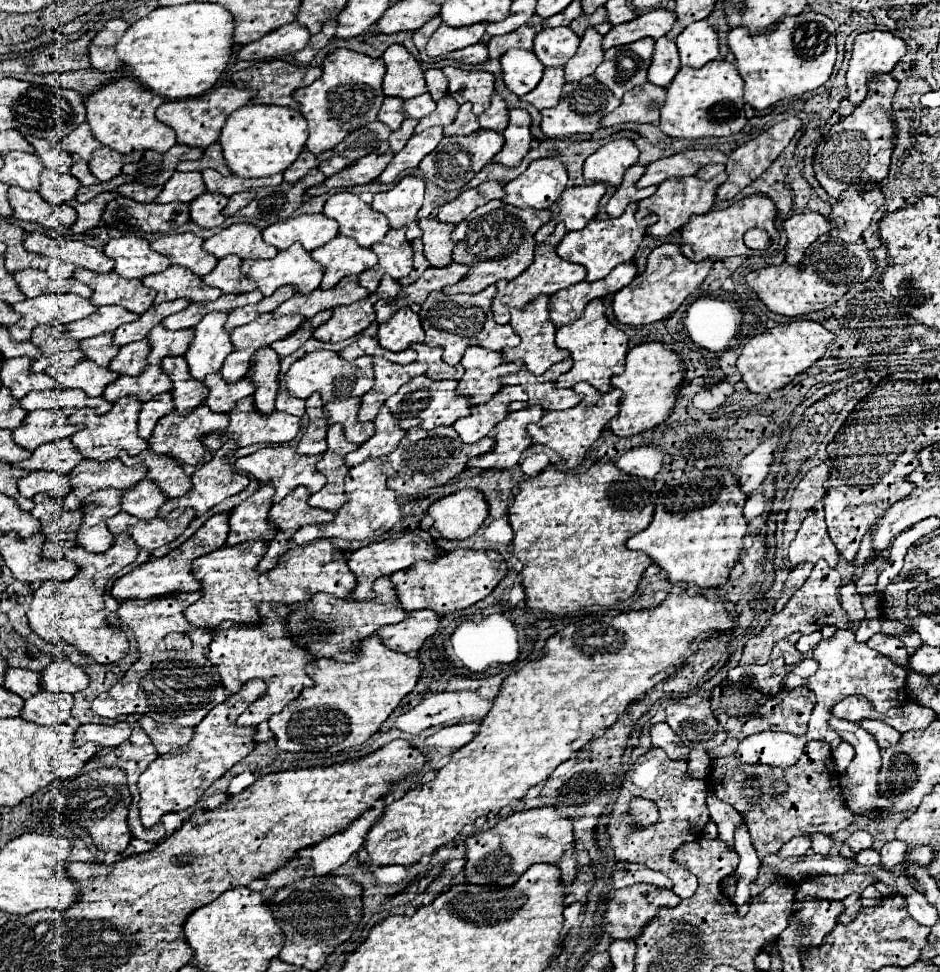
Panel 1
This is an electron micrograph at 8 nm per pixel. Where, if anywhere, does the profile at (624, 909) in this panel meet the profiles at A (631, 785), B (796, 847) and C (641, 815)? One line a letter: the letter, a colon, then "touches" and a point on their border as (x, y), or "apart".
A: touches (676, 893)
B: apart
C: apart

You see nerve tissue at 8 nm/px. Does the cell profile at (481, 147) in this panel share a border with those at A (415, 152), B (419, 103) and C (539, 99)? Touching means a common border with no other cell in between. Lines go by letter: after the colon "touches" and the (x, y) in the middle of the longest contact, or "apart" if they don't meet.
A: touches (430, 151)
B: apart
C: apart

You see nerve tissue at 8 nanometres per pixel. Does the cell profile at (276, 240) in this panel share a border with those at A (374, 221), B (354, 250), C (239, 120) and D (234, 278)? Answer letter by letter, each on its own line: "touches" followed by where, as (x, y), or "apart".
A: touches (332, 219)
B: touches (324, 243)
C: apart
D: apart

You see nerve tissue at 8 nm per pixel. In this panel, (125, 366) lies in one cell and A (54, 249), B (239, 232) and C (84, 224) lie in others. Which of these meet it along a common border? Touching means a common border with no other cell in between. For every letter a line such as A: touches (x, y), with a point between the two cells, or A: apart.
A: apart
B: apart
C: apart

